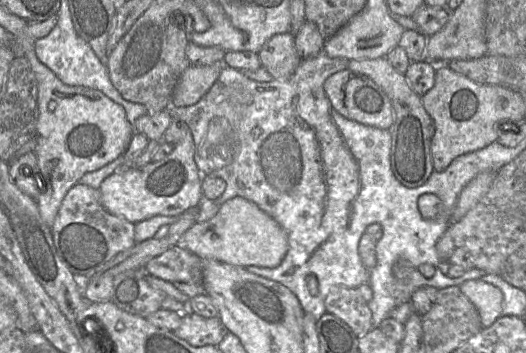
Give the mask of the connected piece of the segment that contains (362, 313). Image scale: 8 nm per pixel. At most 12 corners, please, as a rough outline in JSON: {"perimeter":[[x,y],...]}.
{"perimeter":[[359,287],[334,288],[325,299],[333,314],[362,337],[372,310]]}

